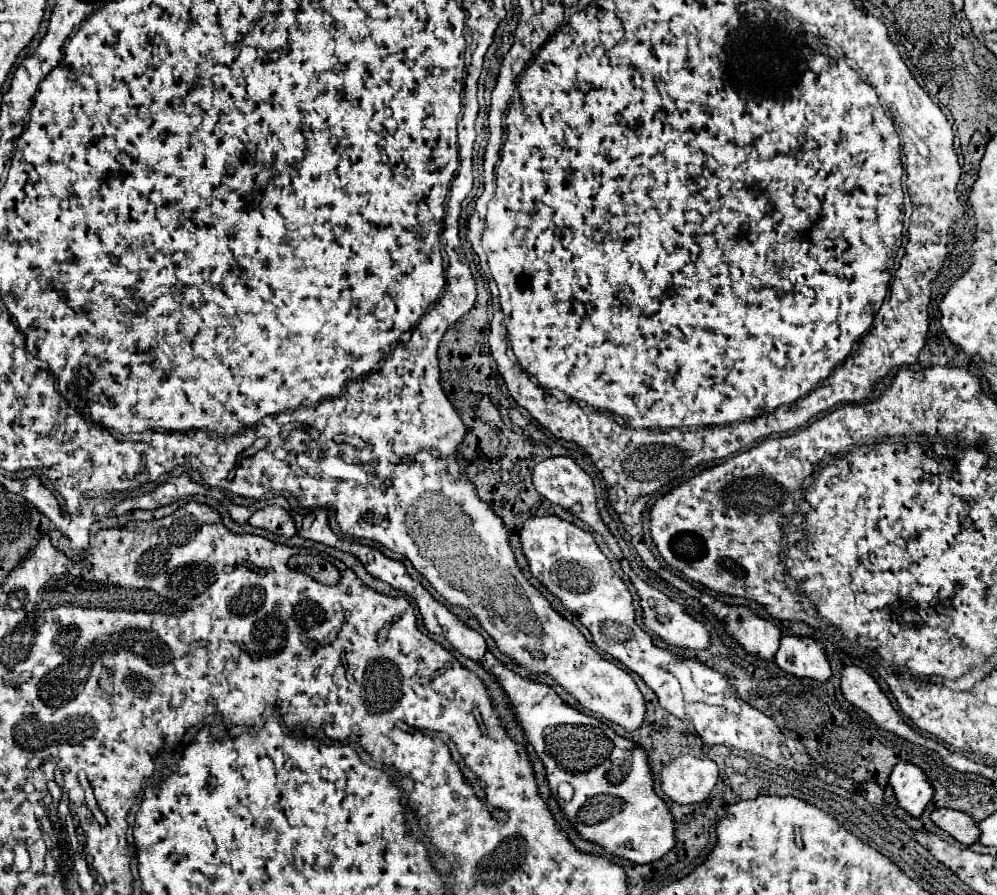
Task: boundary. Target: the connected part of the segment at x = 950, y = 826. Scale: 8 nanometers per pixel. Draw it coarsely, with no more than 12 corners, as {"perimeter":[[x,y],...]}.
{"perimeter":[[936,809],[932,821],[956,841],[972,845],[978,823],[954,809]]}

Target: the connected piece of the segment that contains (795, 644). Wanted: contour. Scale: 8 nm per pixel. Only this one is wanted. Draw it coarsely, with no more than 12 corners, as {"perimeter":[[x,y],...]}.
{"perimeter":[[786,635],[774,657],[796,677],[826,681],[830,663],[814,637]]}

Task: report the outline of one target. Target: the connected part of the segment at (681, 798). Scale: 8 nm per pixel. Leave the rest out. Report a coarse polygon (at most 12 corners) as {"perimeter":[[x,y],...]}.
{"perimeter":[[678,757],[660,771],[664,793],[680,803],[710,797],[712,759]]}

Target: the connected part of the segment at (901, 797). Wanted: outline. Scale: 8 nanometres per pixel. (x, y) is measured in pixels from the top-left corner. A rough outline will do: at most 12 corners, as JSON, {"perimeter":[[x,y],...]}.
{"perimeter":[[902,761],[890,785],[898,805],[920,817],[934,787],[918,765]]}

